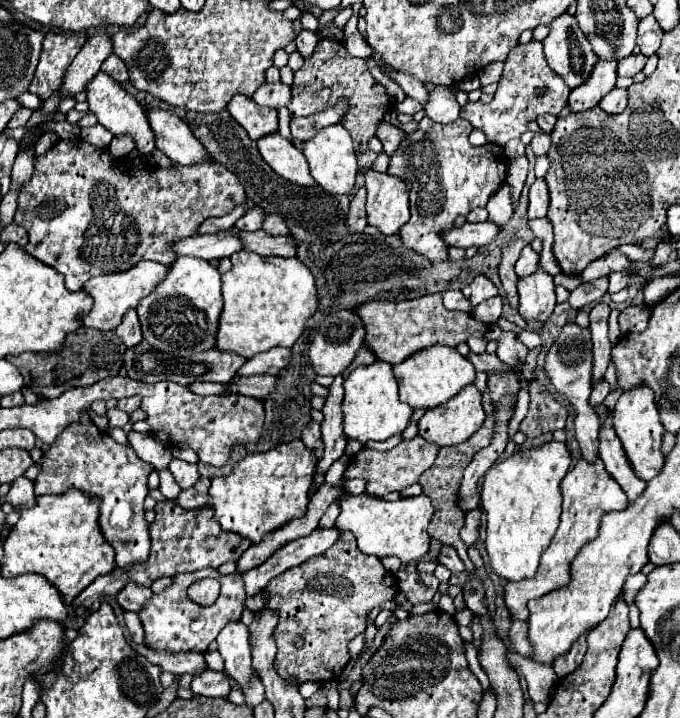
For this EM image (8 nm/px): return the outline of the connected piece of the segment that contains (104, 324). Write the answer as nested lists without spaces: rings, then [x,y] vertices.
[[[143,260],[139,264],[135,264],[131,270],[125,272],[115,272],[115,274],[103,274],[103,276],[95,276],[87,282],[87,286],[83,286],[91,298],[95,300],[93,310],[83,316],[83,326],[87,328],[97,328],[97,330],[115,330],[115,326],[119,326],[119,322],[123,320],[123,314],[129,308],[137,308],[139,302],[151,294],[151,290],[155,290],[155,286],[165,278],[169,266],[163,266],[159,262],[151,262],[151,260]]]

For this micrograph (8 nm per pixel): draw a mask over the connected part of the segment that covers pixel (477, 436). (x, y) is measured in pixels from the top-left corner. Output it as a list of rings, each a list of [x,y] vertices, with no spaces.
[[[491,412],[491,414],[487,416],[487,420],[483,422],[483,426],[481,426],[467,442],[457,444],[457,446],[439,448],[439,454],[437,454],[435,464],[433,464],[431,468],[427,468],[427,472],[423,472],[421,478],[419,478],[419,484],[423,486],[423,494],[431,498],[433,508],[435,508],[435,514],[433,514],[433,520],[431,520],[427,532],[431,534],[431,538],[435,538],[435,540],[439,540],[439,542],[443,542],[443,544],[453,546],[453,548],[459,552],[461,560],[465,562],[465,568],[467,568],[469,574],[475,572],[475,566],[473,566],[473,562],[471,562],[469,556],[467,556],[467,548],[469,548],[469,546],[467,546],[467,544],[461,544],[461,540],[459,540],[459,530],[461,530],[463,518],[465,518],[465,512],[463,512],[461,506],[459,506],[459,486],[461,486],[461,478],[463,478],[465,466],[469,466],[469,462],[473,460],[473,456],[475,456],[481,448],[485,448],[485,446],[491,444],[493,434],[495,434],[495,412]]]

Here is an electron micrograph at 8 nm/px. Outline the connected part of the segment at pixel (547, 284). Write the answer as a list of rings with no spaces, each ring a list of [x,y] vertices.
[[[541,268],[519,280],[519,314],[525,320],[537,320],[545,322],[551,318],[555,310],[555,284],[553,276],[543,272]]]

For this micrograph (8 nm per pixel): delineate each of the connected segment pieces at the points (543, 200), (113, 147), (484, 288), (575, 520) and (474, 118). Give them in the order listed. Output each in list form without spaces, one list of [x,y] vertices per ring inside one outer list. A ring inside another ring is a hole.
[[[537,178],[529,188],[529,220],[543,218],[549,208],[549,190],[543,178]]]
[[[115,136],[109,144],[109,154],[113,158],[123,158],[135,148],[135,142],[129,136]]]
[[[479,274],[479,276],[469,284],[469,286],[463,288],[463,294],[465,294],[465,298],[471,300],[473,306],[477,306],[477,304],[481,304],[483,300],[495,296],[495,294],[497,294],[497,286],[493,284],[491,278]]]
[[[583,458],[577,460],[577,464],[567,472],[567,476],[561,480],[561,494],[563,494],[563,514],[561,514],[561,524],[547,546],[547,550],[541,556],[541,568],[533,578],[525,578],[523,582],[507,582],[505,586],[505,606],[507,610],[521,620],[527,620],[527,602],[531,598],[539,598],[551,590],[563,588],[571,582],[571,560],[579,554],[581,546],[595,540],[597,532],[587,532],[595,530],[599,526],[601,518],[609,510],[625,510],[627,508],[627,498],[621,490],[621,486],[611,478],[601,462],[601,458],[595,458],[595,462],[587,462]],[[595,522],[595,524],[593,524]]]
[[[531,40],[529,44],[517,44],[505,58],[505,70],[499,80],[495,98],[489,104],[469,102],[467,106],[461,108],[461,118],[469,120],[473,128],[483,130],[491,144],[505,146],[509,140],[521,138],[521,134],[527,132],[529,122],[537,120],[537,116],[543,116],[543,114],[559,116],[561,110],[567,106],[569,92],[571,90],[563,82],[563,78],[559,78],[559,74],[555,74],[547,66],[543,44],[537,40]]]

